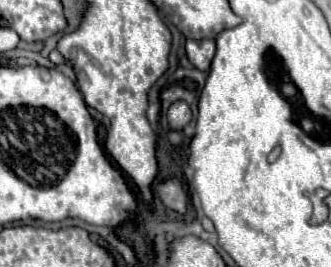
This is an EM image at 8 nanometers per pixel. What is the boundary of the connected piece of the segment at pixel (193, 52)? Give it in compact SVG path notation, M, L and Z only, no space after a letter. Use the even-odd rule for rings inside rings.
M202 39L202 41L188 41L186 43L186 53L188 59L194 67L198 67L200 71L208 73L210 71L210 63L214 59L214 39Z

